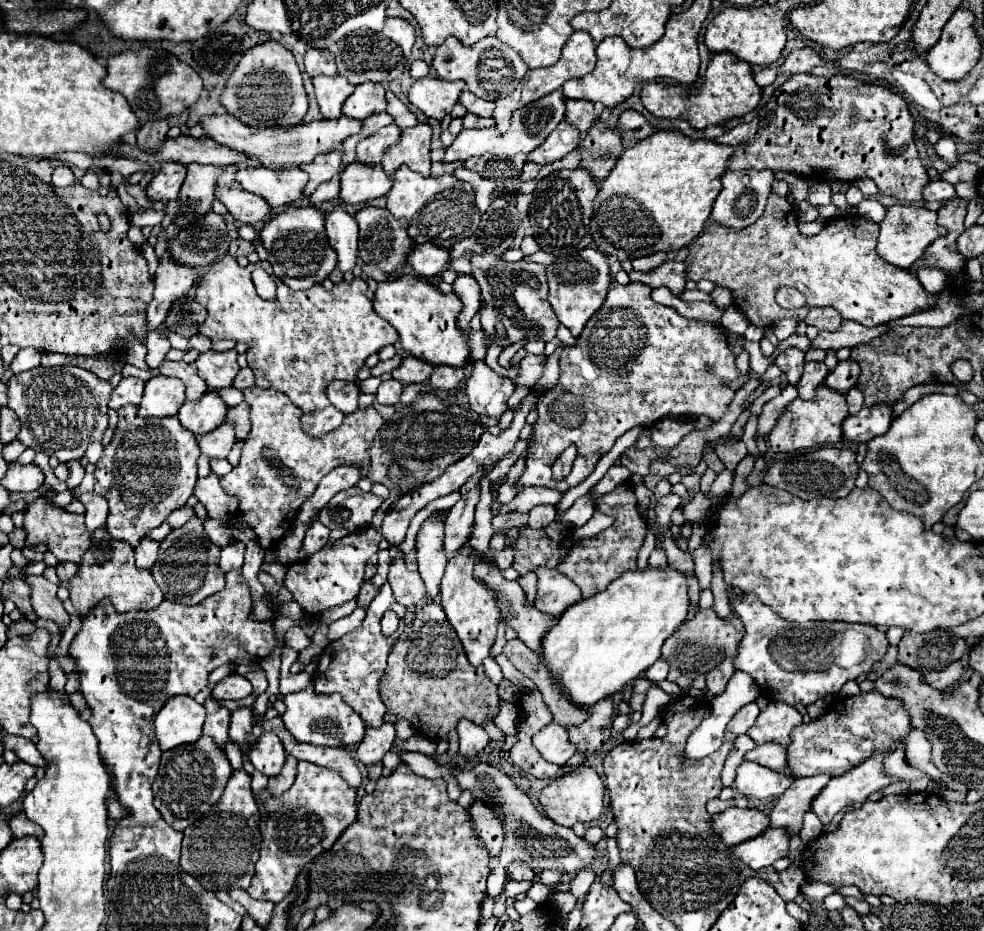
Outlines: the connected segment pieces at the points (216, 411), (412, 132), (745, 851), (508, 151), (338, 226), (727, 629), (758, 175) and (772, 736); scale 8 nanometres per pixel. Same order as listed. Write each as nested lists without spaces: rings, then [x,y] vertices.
[[[207,391],[205,397],[201,397],[199,401],[183,403],[179,407],[177,419],[193,435],[205,435],[223,423],[225,413],[227,413],[227,405],[217,397],[215,391]]]
[[[427,123],[405,129],[401,133],[401,141],[393,145],[381,161],[385,173],[393,177],[393,173],[401,165],[407,165],[411,171],[421,171],[423,177],[429,177],[429,167],[431,167],[429,141],[431,141],[431,127]]]
[[[767,829],[745,843],[729,847],[729,851],[751,869],[763,869],[773,865],[773,861],[787,857],[789,833],[785,829]]]
[[[553,91],[533,103],[529,103],[523,109],[517,109],[511,117],[511,127],[505,135],[501,135],[495,127],[491,129],[463,129],[455,141],[445,149],[445,157],[441,159],[443,163],[453,163],[453,161],[465,161],[469,157],[481,157],[485,153],[497,155],[497,157],[513,157],[517,153],[529,155],[533,149],[537,149],[545,137],[563,121],[565,117],[565,103],[563,103],[563,93]]]
[[[335,207],[331,213],[327,213],[327,237],[329,245],[337,251],[339,257],[339,271],[347,273],[353,271],[357,263],[357,221],[343,209]]]
[[[699,609],[699,613],[687,621],[679,631],[675,631],[663,643],[663,655],[669,657],[669,681],[675,681],[679,687],[691,687],[691,681],[697,673],[713,669],[721,659],[735,657],[737,645],[743,639],[743,623],[737,617],[719,619],[713,609]]]
[[[763,169],[763,171],[725,171],[725,175],[721,177],[721,193],[717,195],[715,203],[713,203],[713,213],[711,219],[727,225],[727,227],[735,227],[735,229],[743,229],[751,223],[755,223],[765,209],[767,203],[767,195],[771,193],[771,183],[773,183],[773,171]]]
[[[777,701],[777,703],[769,703],[759,713],[755,725],[747,731],[747,735],[759,745],[767,743],[767,741],[773,741],[779,745],[789,745],[791,731],[801,723],[803,723],[801,713],[795,707]]]

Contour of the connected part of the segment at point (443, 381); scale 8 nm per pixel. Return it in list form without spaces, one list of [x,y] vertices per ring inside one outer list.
[[[435,367],[433,375],[429,377],[429,383],[435,387],[435,389],[455,389],[459,385],[459,381],[465,377],[465,371],[463,369],[453,369],[453,367]]]

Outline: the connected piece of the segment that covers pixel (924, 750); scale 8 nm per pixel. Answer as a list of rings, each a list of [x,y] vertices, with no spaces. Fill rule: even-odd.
[[[911,729],[911,733],[905,737],[905,747],[907,747],[907,761],[921,769],[923,773],[927,773],[929,777],[933,779],[943,779],[949,789],[954,791],[967,793],[967,787],[965,784],[958,781],[951,781],[945,773],[941,773],[933,763],[931,763],[931,743],[929,739],[925,737],[925,733],[917,731],[917,729]]]

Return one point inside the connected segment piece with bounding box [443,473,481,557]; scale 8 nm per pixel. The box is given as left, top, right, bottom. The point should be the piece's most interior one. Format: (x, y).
(458, 524)

